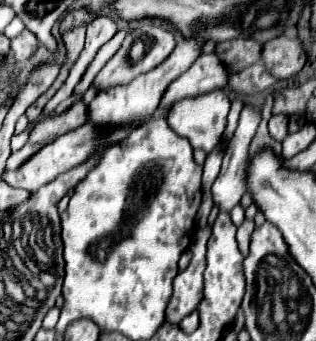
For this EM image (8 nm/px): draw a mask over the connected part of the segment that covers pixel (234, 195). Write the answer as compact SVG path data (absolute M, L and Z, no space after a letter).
M244 106L240 112L240 120L238 120L234 138L230 140L230 144L226 148L226 154L222 160L222 170L212 186L214 206L218 206L224 212L230 212L246 192L244 178L246 178L248 146L256 132L258 122L260 122L260 114L256 110L252 110L250 106Z

